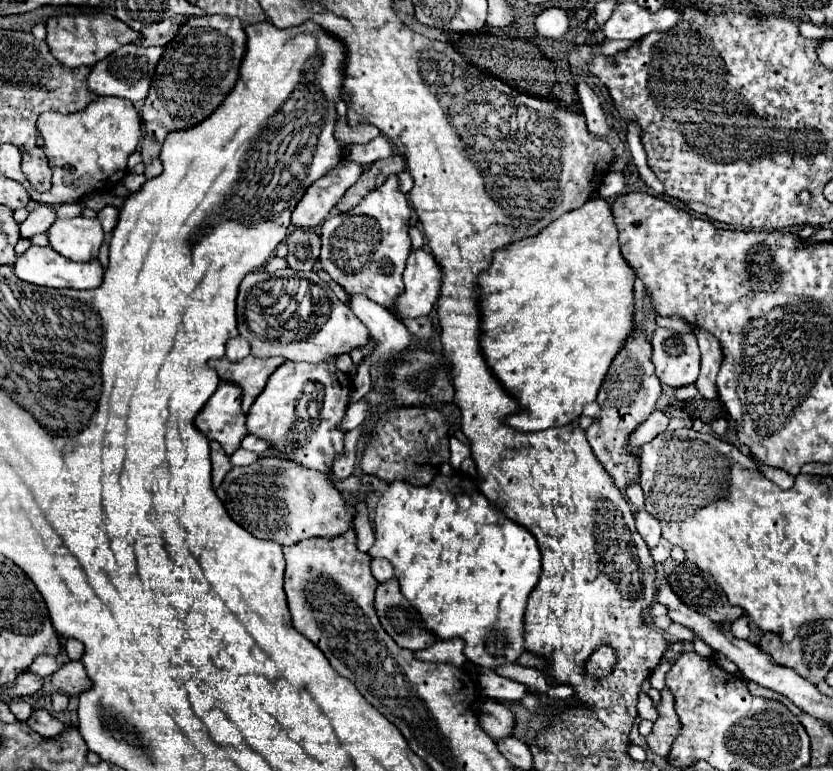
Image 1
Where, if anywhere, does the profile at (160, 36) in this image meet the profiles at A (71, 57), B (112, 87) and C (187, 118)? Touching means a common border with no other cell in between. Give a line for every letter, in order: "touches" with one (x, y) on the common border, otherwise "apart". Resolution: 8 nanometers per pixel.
A: touches (141, 36)
B: touches (149, 46)
C: touches (177, 31)

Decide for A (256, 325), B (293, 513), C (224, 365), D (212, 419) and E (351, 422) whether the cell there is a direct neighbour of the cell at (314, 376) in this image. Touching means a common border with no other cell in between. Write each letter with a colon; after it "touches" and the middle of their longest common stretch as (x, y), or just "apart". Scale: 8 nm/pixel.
A: touches (308, 362)
B: touches (300, 464)
C: touches (265, 385)
D: touches (246, 424)
E: touches (341, 420)

